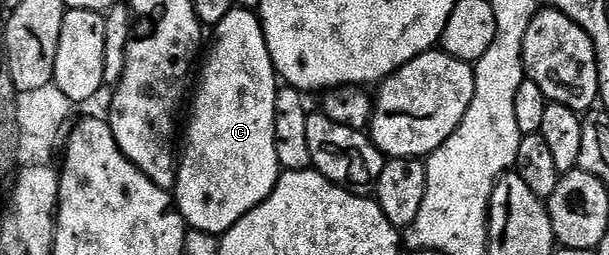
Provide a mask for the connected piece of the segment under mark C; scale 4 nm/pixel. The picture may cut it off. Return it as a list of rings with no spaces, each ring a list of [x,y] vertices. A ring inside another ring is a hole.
[[[226,16],[217,25],[214,25],[215,41],[211,44],[211,53],[207,56],[207,61],[203,64],[203,73],[199,76],[199,89],[195,92],[195,109],[191,112],[191,121],[187,124],[187,141],[183,144],[183,157],[178,157],[177,171],[175,174],[175,186],[173,189],[173,204],[180,216],[183,217],[188,229],[197,232],[208,232],[209,235],[219,238],[224,232],[227,232],[237,223],[245,213],[253,210],[259,205],[266,196],[275,189],[275,183],[279,181],[281,169],[279,167],[279,159],[277,158],[277,146],[275,145],[275,117],[273,108],[270,103],[259,104],[263,100],[263,96],[259,93],[259,88],[255,83],[258,82],[259,76],[254,72],[255,56],[251,52],[239,52],[239,48],[235,44],[230,44],[231,31],[234,30],[234,19]]]

